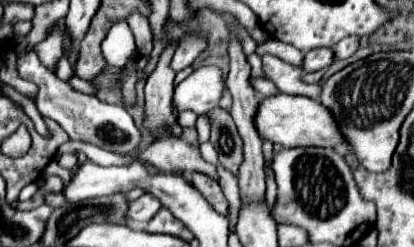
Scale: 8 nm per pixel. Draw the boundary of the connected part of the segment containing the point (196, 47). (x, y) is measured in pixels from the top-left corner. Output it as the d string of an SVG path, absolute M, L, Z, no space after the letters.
M185 34L175 50L175 56L171 60L171 68L175 72L183 70L185 66L191 66L207 48L207 38L205 34Z

